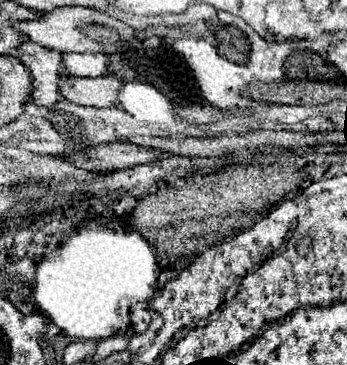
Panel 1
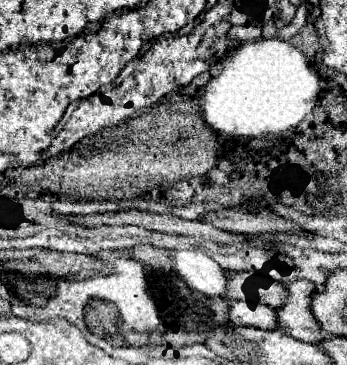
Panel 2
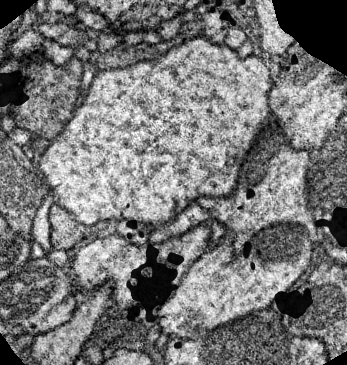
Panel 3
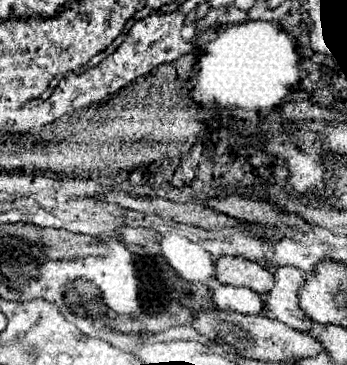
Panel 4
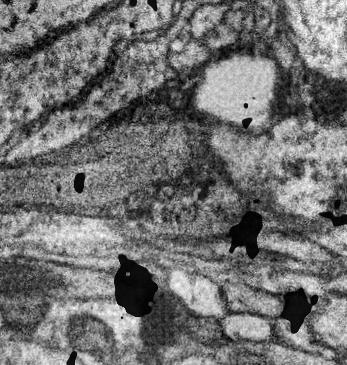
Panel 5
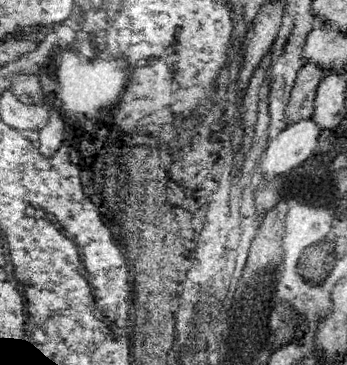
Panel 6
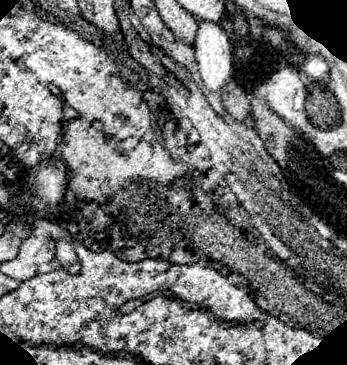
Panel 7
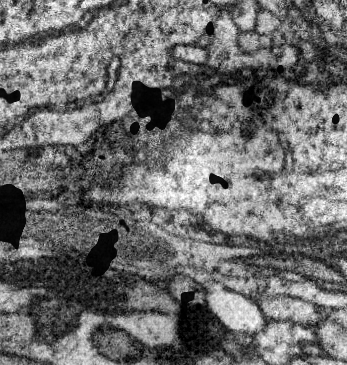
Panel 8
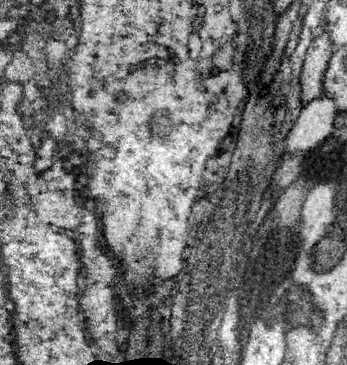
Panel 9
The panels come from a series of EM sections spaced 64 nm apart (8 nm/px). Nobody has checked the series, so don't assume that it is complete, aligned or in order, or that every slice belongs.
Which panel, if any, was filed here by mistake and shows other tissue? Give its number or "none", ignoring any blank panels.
3

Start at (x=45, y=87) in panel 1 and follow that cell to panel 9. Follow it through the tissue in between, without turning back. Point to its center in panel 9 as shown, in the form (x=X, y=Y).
(x=346, y=17)

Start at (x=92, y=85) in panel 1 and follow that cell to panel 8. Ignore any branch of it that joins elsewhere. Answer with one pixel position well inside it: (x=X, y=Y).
(x=274, y=308)

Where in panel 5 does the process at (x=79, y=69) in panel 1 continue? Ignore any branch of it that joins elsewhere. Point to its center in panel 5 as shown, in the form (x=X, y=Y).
(x=253, y=327)

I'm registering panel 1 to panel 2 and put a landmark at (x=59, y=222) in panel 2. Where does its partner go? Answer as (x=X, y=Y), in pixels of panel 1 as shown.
(x=283, y=130)

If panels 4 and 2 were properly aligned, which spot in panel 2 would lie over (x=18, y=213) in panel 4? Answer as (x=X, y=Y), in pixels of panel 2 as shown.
(x=37, y=239)

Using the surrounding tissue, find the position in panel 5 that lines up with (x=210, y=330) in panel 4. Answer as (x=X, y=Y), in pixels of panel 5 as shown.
(x=214, y=355)

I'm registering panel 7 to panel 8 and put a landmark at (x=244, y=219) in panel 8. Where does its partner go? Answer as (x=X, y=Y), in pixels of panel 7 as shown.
(x=144, y=105)

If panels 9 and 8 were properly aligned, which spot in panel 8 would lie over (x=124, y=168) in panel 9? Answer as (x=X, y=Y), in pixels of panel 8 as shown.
(x=177, y=136)

